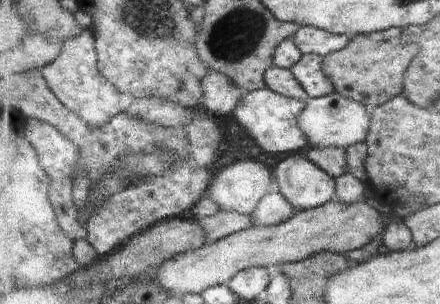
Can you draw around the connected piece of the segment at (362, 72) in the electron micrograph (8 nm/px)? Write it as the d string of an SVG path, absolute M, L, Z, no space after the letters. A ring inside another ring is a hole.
M360 34L352 37L350 45L343 50L332 52L325 56L324 71L330 76L330 79L336 86L336 91L356 101L365 103L373 108L381 106L391 99L405 95L405 80L407 79L407 71L411 67L411 63L419 57L420 47L416 45L408 45L408 43L393 43L391 41L374 41L369 34Z

